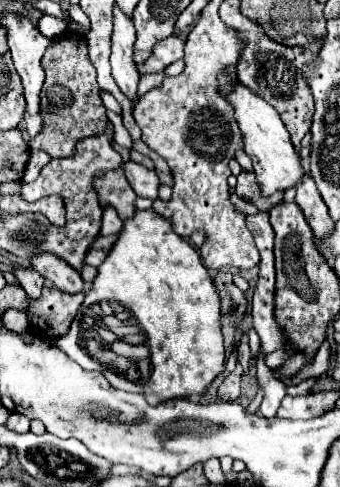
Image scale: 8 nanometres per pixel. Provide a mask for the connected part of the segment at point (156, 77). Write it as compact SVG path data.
M163 72L144 75L139 81L138 94L137 98L132 101L132 109L135 108L141 99L141 96L143 96L145 92L148 92L152 88L160 86L164 80L164 77L165 75Z

